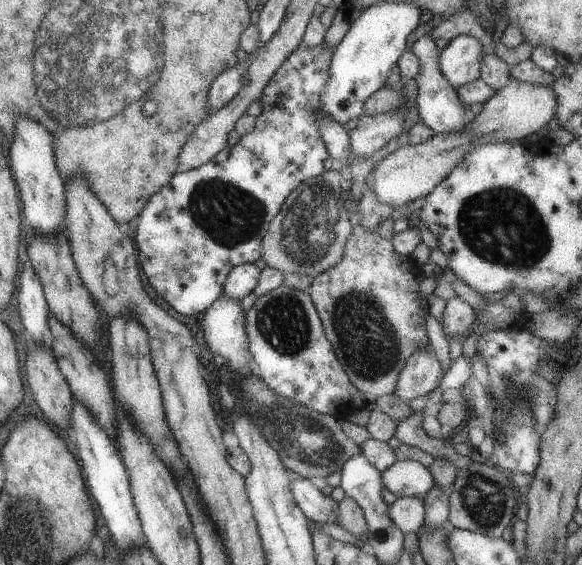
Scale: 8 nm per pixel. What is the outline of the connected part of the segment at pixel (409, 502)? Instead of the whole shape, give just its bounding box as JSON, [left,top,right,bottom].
[389,497,425,534]

